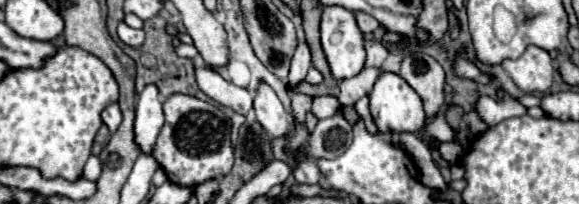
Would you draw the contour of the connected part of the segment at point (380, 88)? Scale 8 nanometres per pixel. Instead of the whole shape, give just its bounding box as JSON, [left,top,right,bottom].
[370,73,426,133]

